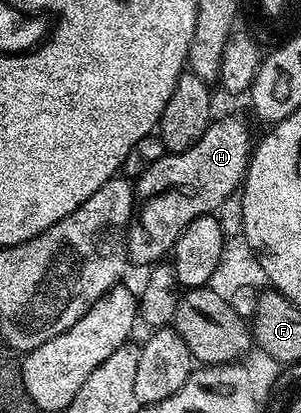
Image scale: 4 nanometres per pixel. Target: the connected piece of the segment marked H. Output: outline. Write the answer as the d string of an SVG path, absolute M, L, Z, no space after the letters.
M222 117L211 120L204 135L192 147L182 153L167 152L148 171L144 171L133 182L134 196L139 202L149 203L156 199L156 195L164 195L164 191L176 191L178 183L192 183L194 193L192 199L204 201L206 212L200 211L200 217L214 215L221 210L222 205L230 197L239 192L240 186L246 176L246 169L250 165L252 140L250 129L238 117Z

